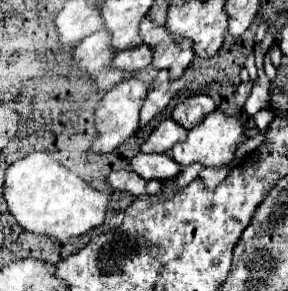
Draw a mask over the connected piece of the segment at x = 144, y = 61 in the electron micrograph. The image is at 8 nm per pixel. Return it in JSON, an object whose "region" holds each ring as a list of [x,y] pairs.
{"region":[[[140,45],[136,49],[116,53],[116,57],[112,59],[112,67],[122,69],[126,73],[134,73],[148,67],[150,61],[152,61],[152,49],[148,49],[146,45]]]}

